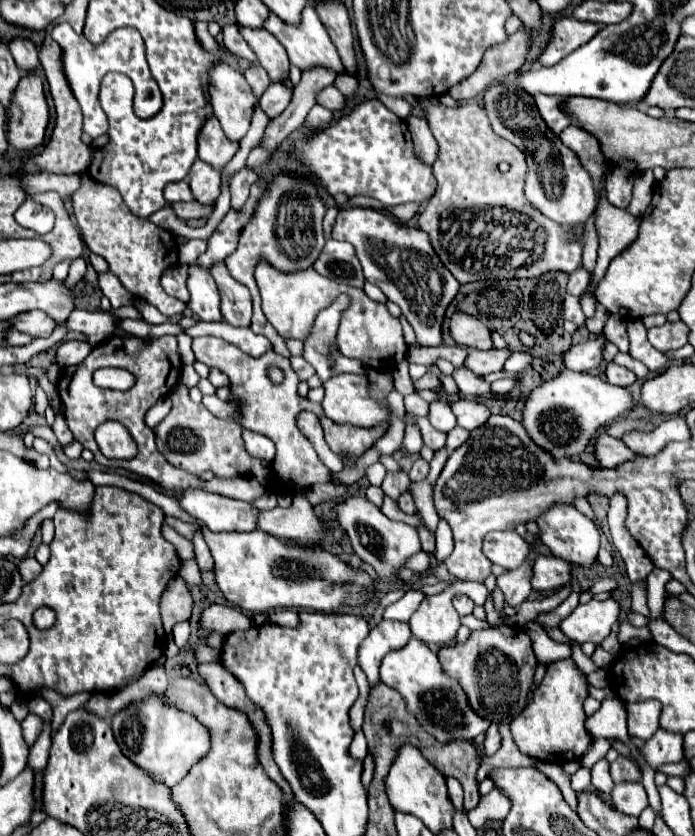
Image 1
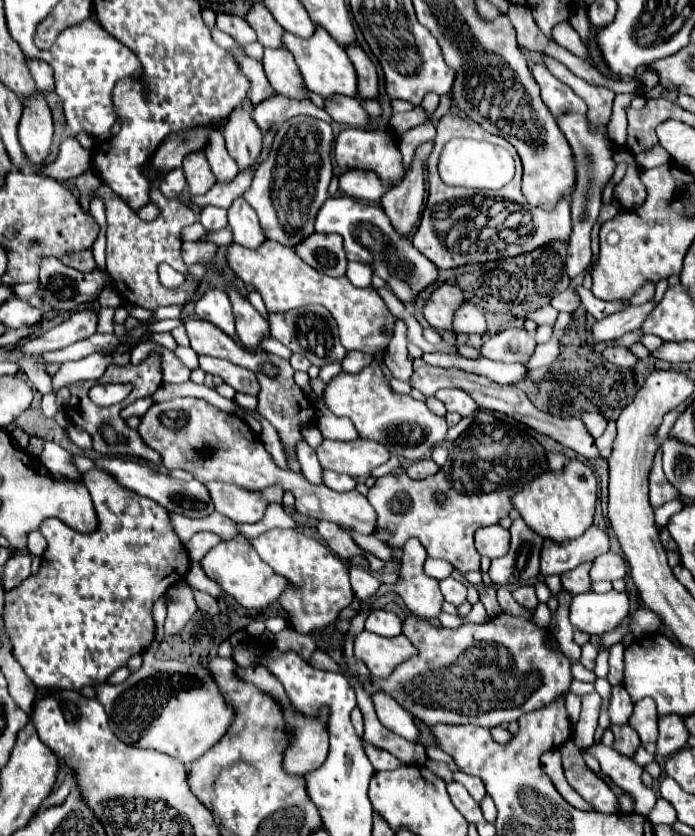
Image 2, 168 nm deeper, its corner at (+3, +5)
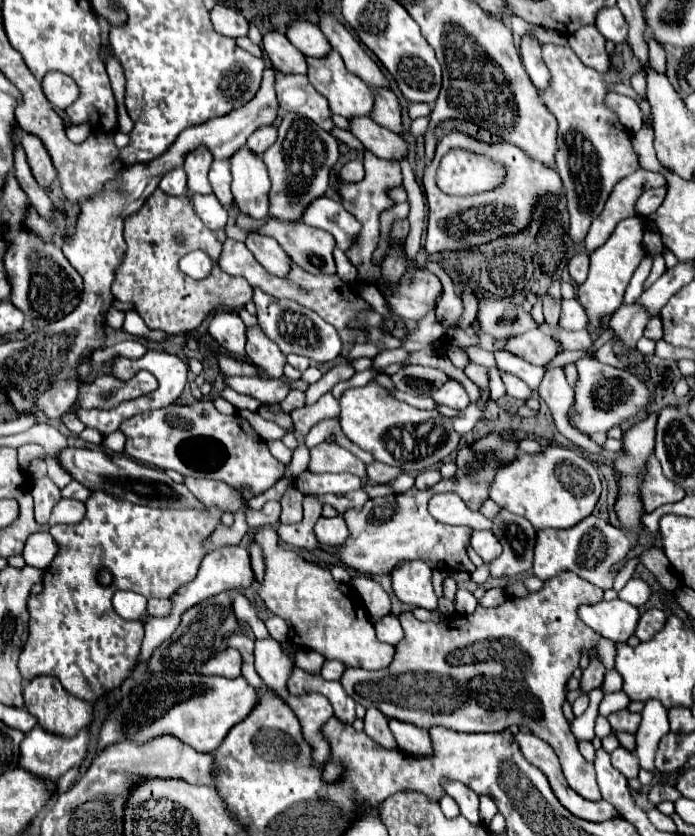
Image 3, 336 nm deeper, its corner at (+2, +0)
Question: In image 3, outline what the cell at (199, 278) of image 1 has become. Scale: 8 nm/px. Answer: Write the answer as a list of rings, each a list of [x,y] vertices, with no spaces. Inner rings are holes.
[[[218,310],[208,326],[210,336],[230,354],[238,358],[246,358],[244,344],[246,344],[246,326],[240,320],[238,312],[234,310]]]

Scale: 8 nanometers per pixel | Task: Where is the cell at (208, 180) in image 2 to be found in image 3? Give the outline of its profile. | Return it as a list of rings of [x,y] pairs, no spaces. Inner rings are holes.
[[[202,146],[186,156],[184,170],[188,176],[188,190],[192,194],[212,194],[212,186],[208,182],[208,170],[212,160],[212,154]]]

